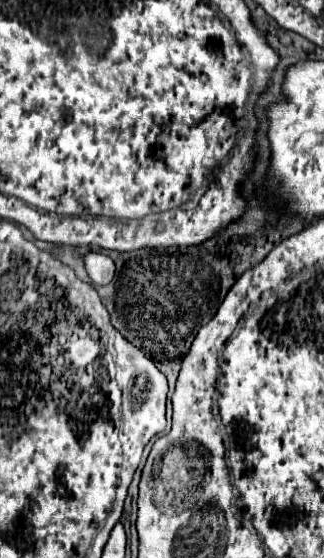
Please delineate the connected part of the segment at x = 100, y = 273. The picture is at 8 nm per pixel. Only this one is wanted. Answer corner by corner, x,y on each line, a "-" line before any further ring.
87,252
83,256
83,264
85,264
85,270
93,282
109,284
113,280
115,264
109,256
105,256
101,252

